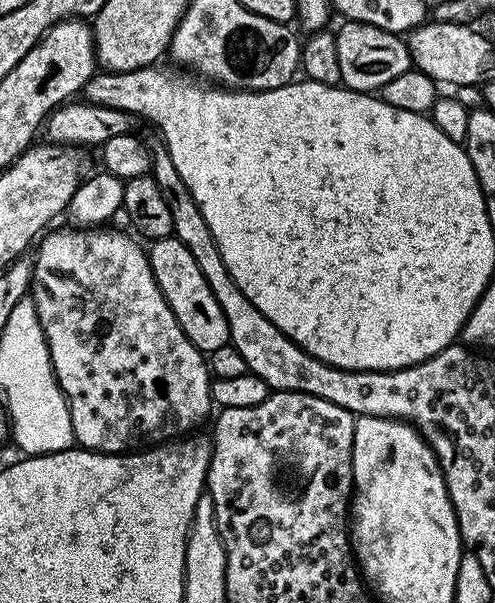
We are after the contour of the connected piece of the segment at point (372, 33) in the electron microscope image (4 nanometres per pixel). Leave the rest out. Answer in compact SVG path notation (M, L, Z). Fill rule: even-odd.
M349 19L344 22L342 29L336 30L337 42L339 43L339 75L341 85L346 89L353 89L357 93L376 94L391 79L399 79L399 75L410 72L411 60L409 46L406 38L396 37L389 29L384 29L384 24L374 23L369 19Z

